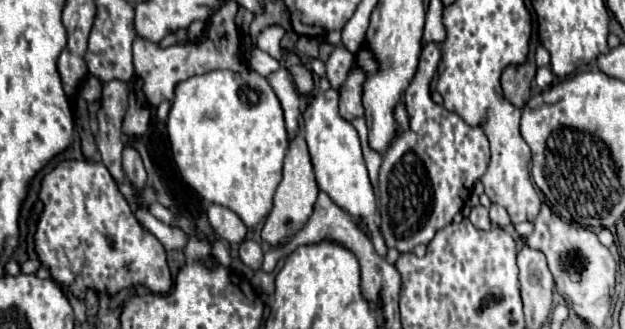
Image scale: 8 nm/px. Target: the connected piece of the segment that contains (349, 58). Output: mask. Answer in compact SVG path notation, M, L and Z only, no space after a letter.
M336 46L330 52L330 56L326 60L326 78L330 80L334 90L340 90L352 62L354 62L354 54L348 52L344 46Z

